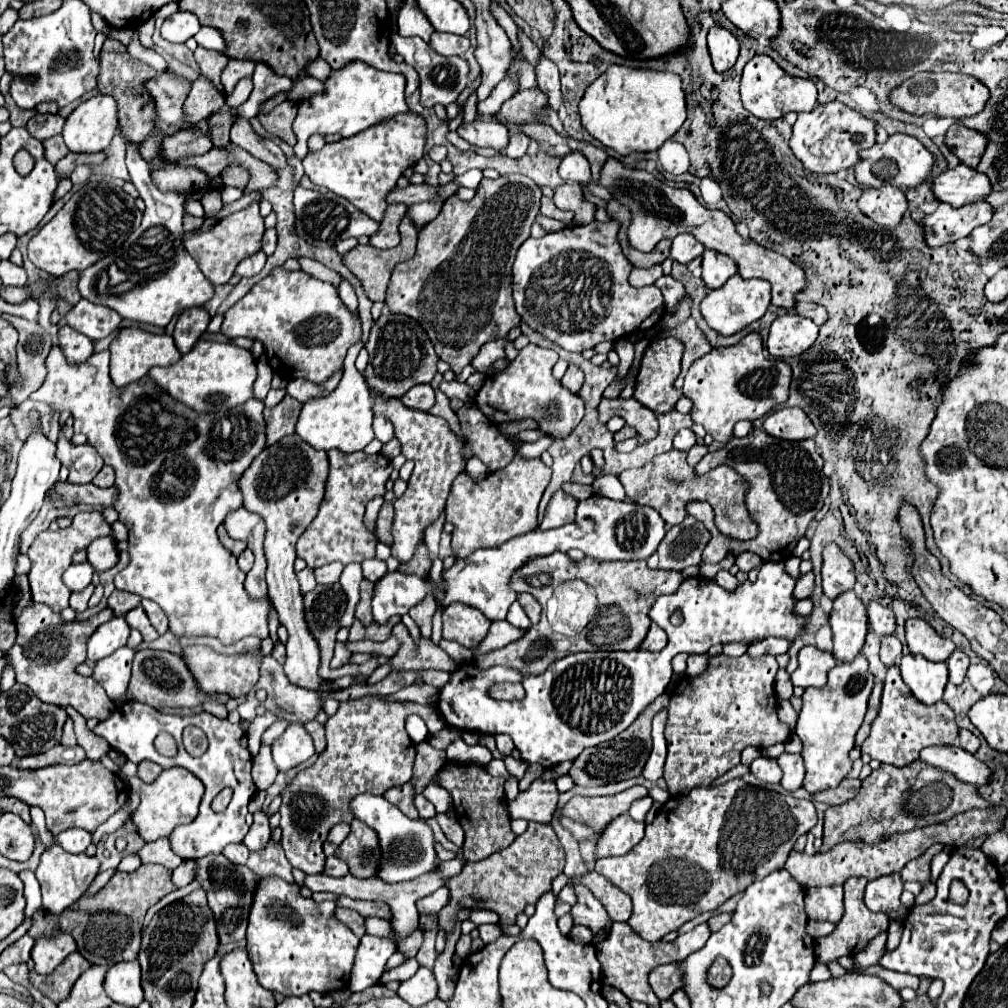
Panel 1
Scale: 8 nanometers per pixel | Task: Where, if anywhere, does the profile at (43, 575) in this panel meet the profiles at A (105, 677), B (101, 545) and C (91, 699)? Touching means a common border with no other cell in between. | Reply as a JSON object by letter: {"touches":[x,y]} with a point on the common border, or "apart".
{"A":"apart","B":{"touches":[97,538]},"C":{"touches":[48,606]}}

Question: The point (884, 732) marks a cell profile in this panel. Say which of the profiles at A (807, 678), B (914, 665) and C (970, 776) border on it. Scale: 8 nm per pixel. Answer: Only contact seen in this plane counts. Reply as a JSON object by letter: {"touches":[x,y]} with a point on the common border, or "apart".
{"A":"apart","B":{"touches":[910,689]},"C":{"touches":[937,745]}}

